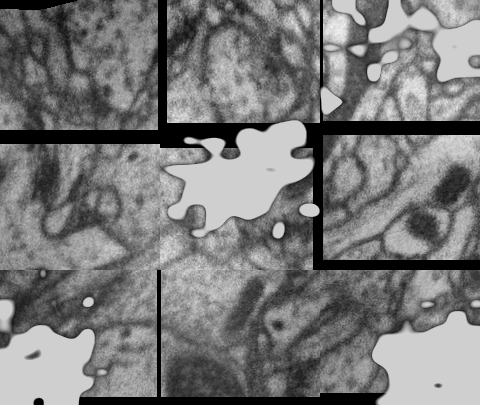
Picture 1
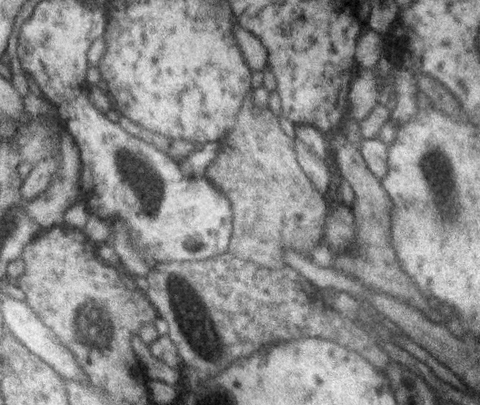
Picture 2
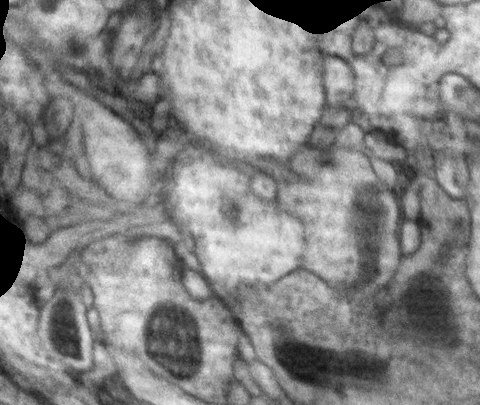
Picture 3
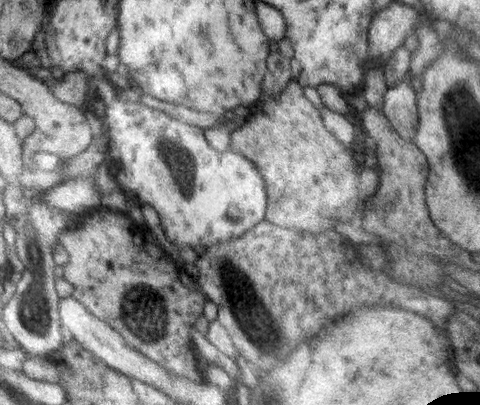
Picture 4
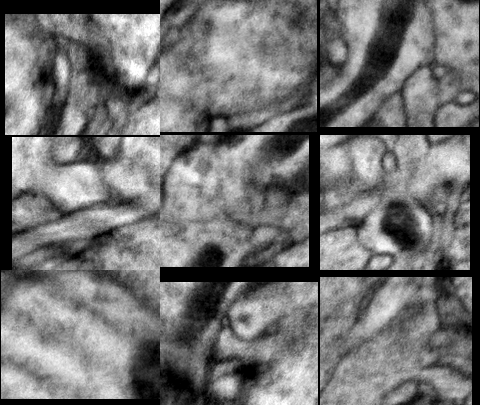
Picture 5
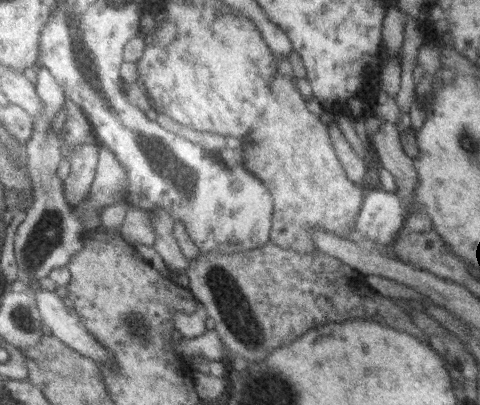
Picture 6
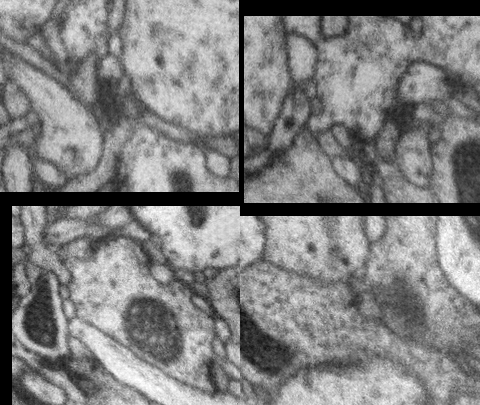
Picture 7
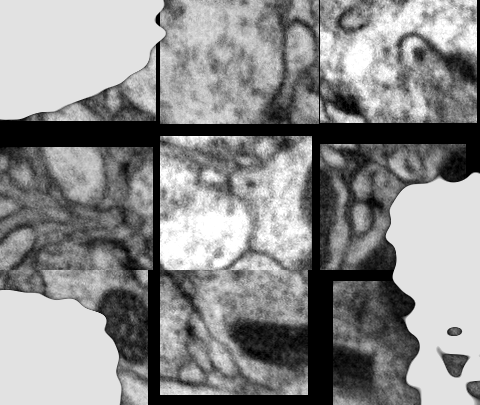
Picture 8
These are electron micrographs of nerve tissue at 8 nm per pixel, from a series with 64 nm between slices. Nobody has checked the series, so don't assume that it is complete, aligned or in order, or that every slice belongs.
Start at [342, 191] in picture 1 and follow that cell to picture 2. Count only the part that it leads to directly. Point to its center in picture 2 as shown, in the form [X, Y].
[48, 210]

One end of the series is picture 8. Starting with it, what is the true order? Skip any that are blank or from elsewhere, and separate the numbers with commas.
8, 3, 7, 4, 2, 6, 5, 1

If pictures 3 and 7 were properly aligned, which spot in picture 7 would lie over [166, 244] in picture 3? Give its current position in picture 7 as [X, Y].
[134, 243]

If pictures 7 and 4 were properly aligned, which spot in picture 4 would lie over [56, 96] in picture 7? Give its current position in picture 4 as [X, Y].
[46, 98]

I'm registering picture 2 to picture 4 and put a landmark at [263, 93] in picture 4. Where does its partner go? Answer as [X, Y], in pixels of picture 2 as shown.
[241, 127]

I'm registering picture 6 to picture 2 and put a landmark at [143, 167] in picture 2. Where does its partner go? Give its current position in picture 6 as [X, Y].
[179, 165]

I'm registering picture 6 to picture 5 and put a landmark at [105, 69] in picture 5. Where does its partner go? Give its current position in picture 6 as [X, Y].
[358, 87]

